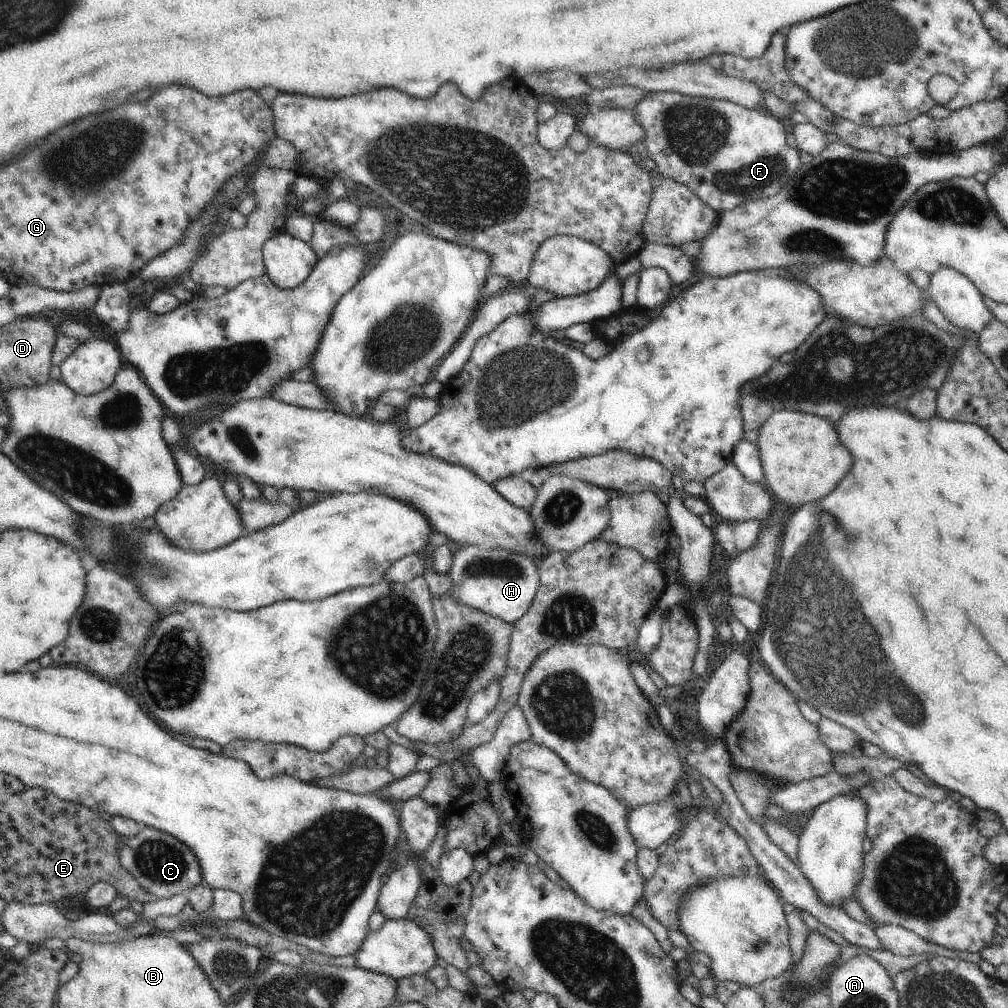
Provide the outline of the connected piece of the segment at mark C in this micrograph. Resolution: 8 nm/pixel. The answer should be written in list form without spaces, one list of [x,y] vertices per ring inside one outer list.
[[[145,826],[136,836],[129,838],[121,850],[119,861],[121,866],[132,874],[138,883],[158,899],[170,898],[174,894],[185,894],[203,883],[201,866],[192,849],[174,835],[166,834],[157,828]]]

